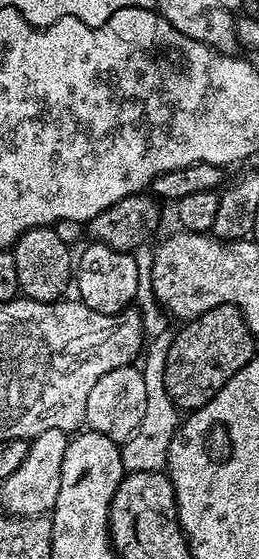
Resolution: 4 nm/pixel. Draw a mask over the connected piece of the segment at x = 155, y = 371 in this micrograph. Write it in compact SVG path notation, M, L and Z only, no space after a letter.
M167 330L148 340L143 351L143 381L147 385L147 406L143 412L143 421L139 421L139 429L125 443L120 444L121 460L126 472L151 473L152 471L165 471L165 462L169 456L169 446L175 437L179 426L179 409L171 401L163 381L163 369L167 369L167 349L171 349L174 332Z

